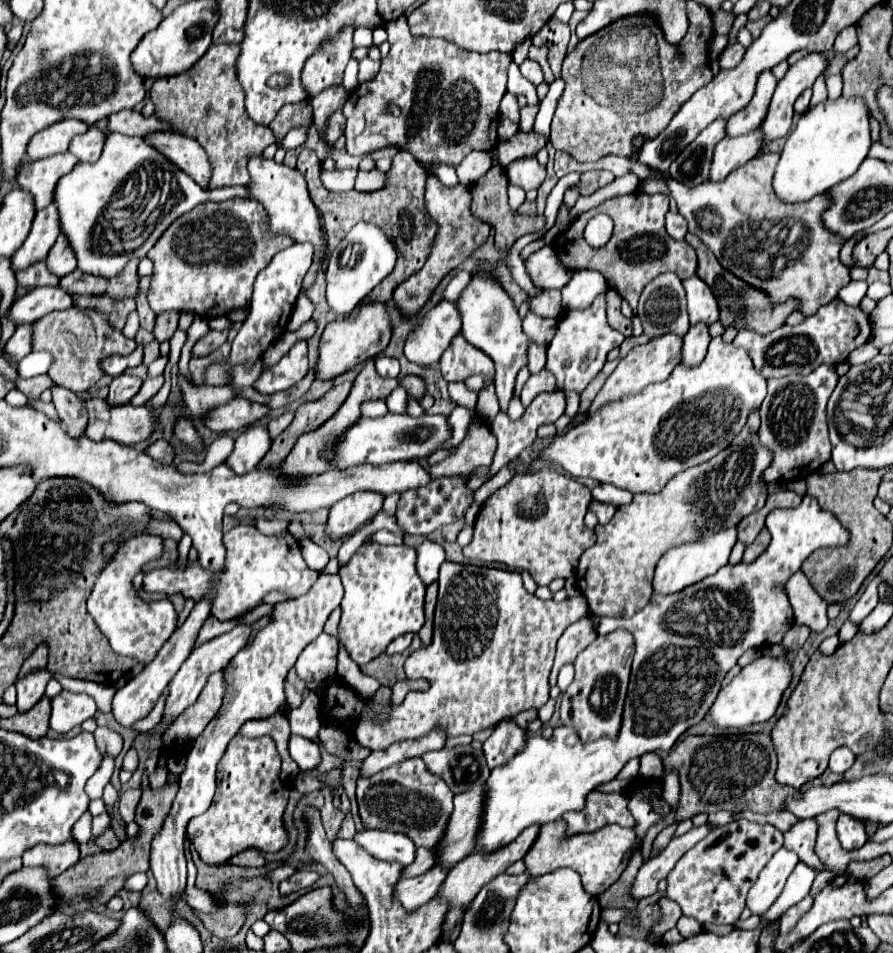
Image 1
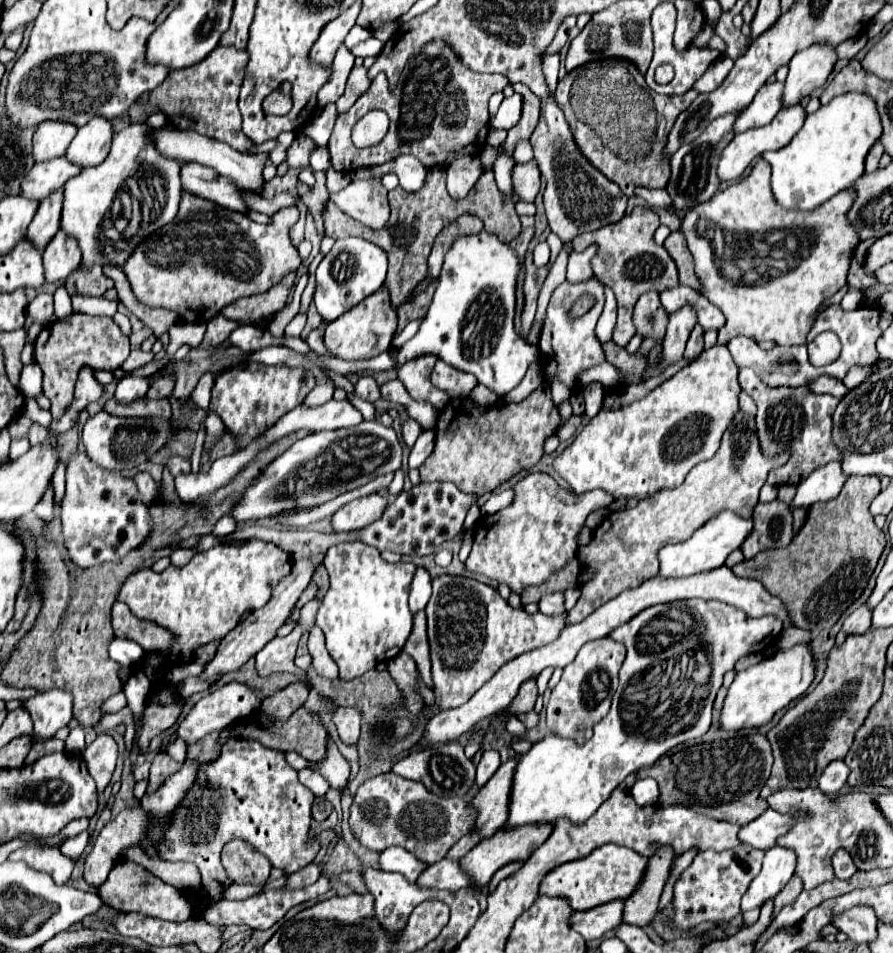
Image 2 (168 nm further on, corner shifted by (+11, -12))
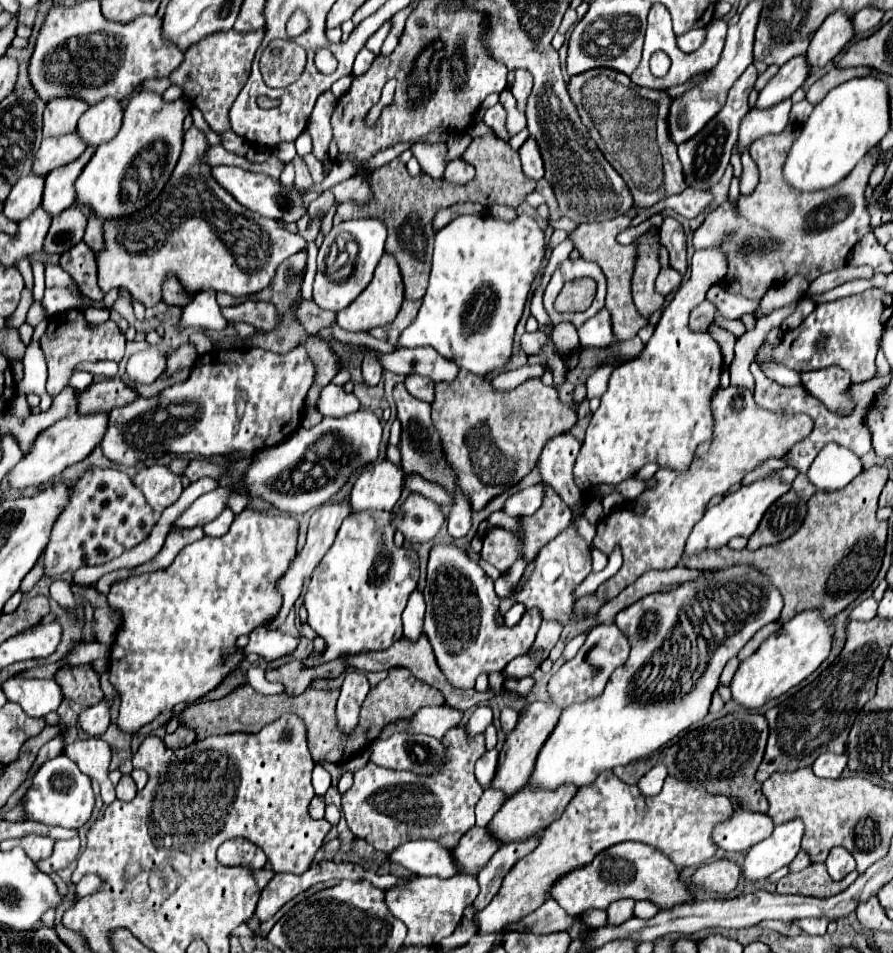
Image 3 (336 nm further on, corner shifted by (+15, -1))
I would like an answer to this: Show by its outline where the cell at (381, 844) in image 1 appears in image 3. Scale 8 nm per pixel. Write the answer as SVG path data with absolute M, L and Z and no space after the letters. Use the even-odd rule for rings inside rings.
M431 839L405 841L389 853L389 859L409 871L415 871L417 875L449 877L459 873L457 867L453 867L453 859L449 859L449 851Z

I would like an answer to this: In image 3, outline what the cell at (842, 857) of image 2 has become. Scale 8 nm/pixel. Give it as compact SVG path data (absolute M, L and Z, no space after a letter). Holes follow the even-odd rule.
M833 847L833 849L829 851L829 857L827 857L825 865L827 865L829 875L831 875L835 881L839 881L841 877L845 877L849 871L855 869L855 859L853 859L853 855L849 855L847 849L843 849L843 847Z

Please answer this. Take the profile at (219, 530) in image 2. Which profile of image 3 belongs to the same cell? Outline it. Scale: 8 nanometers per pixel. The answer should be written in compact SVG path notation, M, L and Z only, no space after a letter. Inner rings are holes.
M225 509L217 519L213 519L213 521L207 523L207 525L203 525L203 531L205 531L207 535L211 535L211 537L217 537L217 535L221 535L221 533L227 533L229 527L231 527L231 523L233 523L233 517L235 517L235 513L233 513L231 509Z

